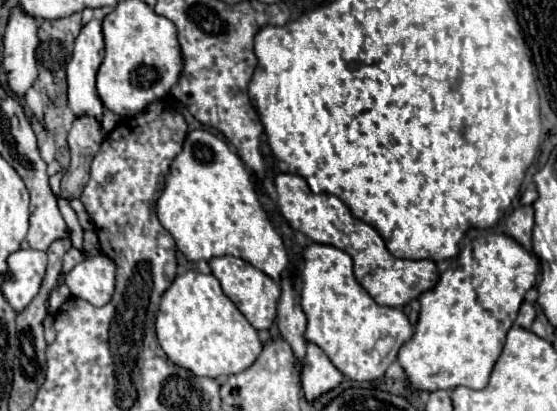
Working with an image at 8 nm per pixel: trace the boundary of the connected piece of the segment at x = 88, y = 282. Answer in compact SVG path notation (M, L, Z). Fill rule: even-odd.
M107 255L89 257L65 275L65 283L73 297L103 307L109 303L115 289L115 263Z

